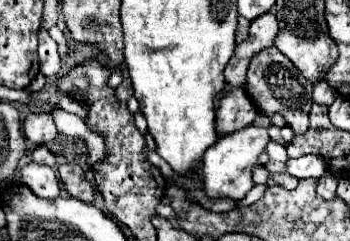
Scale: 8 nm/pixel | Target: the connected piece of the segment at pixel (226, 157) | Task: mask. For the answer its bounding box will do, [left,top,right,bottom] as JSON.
[202,126,270,200]

